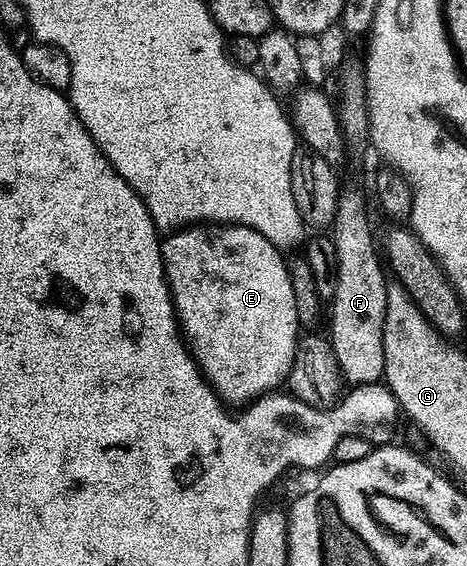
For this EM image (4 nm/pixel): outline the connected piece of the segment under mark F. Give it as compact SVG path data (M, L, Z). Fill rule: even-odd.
M345 185L338 189L331 237L335 244L337 283L331 299L333 315L329 318L327 337L346 383L381 382L385 377L383 324L387 316L387 270L379 254L377 259L373 251L373 226L369 223L369 206L363 191Z

